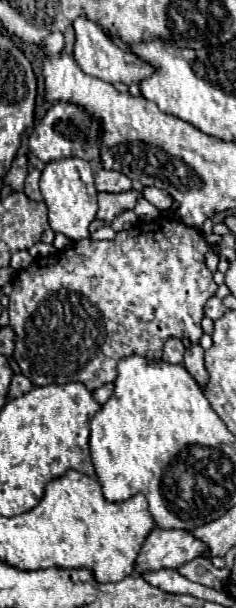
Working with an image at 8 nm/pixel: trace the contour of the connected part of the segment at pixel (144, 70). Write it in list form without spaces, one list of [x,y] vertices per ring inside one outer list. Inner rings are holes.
[[[78,16],[74,20],[74,32],[76,32],[76,42],[74,42],[74,58],[80,64],[82,72],[100,80],[106,80],[110,84],[114,82],[124,82],[124,84],[132,84],[132,82],[140,82],[146,76],[150,76],[150,72],[154,72],[154,68],[150,68],[146,62],[142,62],[138,56],[134,54],[126,54],[122,52],[112,40],[110,36],[106,36],[102,32],[102,28],[88,20],[86,16]]]

